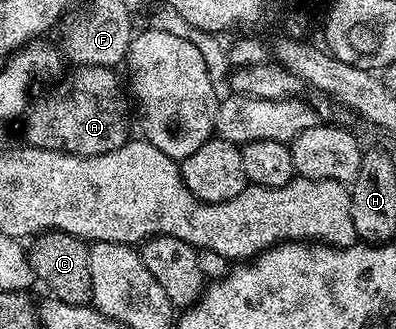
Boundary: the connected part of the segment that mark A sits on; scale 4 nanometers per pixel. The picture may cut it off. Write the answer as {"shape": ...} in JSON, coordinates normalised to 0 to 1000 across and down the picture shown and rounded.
{"shape":[[[212,198],[184,210],[187,246],[159,274],[149,292],[116,292],[109,304],[88,301],[63,343],[68,441],[91,450],[129,450],[144,462],[177,462],[184,474],[250,474],[273,468],[318,429],[331,422],[328,401],[328,316],[306,280],[313,255],[298,246],[298,231],[285,204],[258,198]]]}

